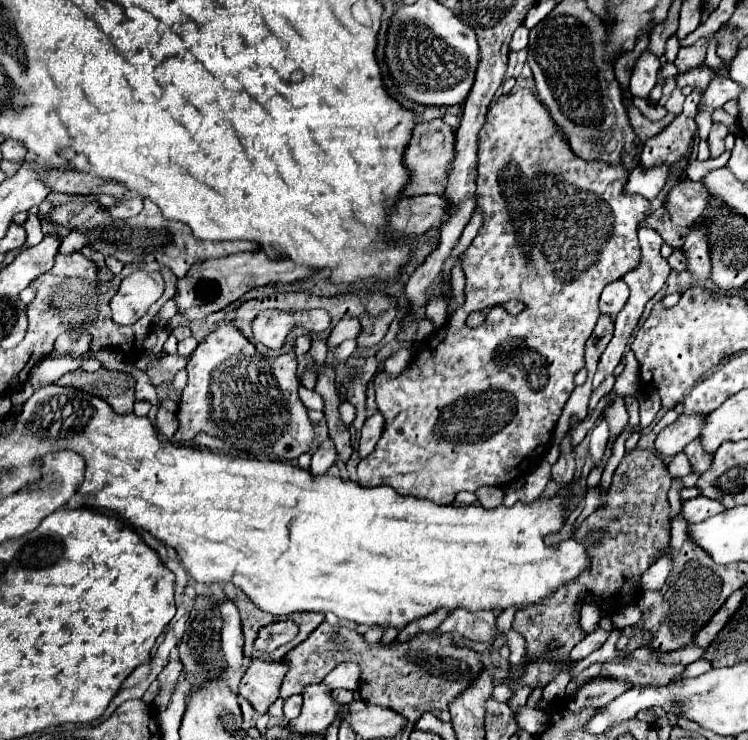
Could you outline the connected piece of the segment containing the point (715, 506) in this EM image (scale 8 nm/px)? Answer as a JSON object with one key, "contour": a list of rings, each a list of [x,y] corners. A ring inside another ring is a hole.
{"contour":[[[704,495],[688,499],[682,505],[682,513],[690,523],[700,523],[704,519],[710,519],[710,517],[718,515],[720,511],[726,511],[726,507],[718,499],[706,499]]]}

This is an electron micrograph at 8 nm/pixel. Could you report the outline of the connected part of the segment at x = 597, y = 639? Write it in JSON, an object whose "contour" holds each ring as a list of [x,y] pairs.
{"contour":[[[602,617],[598,631],[594,631],[594,633],[586,635],[586,637],[584,637],[584,639],[582,639],[582,641],[580,641],[572,651],[570,651],[570,661],[580,661],[580,659],[588,657],[592,651],[600,649],[600,647],[602,647],[602,643],[606,641],[606,635],[608,635],[608,631],[606,631],[606,629],[614,629],[614,627],[612,627],[612,619]]]}

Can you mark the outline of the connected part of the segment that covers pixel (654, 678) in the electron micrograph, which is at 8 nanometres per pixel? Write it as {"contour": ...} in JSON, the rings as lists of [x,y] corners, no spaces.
{"contour":[[[602,663],[602,679],[628,681],[632,687],[662,687],[668,685],[674,677],[680,677],[684,671],[682,665],[664,665],[664,663]]]}

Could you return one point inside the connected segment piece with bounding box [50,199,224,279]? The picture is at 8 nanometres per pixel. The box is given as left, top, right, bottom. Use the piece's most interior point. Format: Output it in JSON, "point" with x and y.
{"point":[148,237]}

